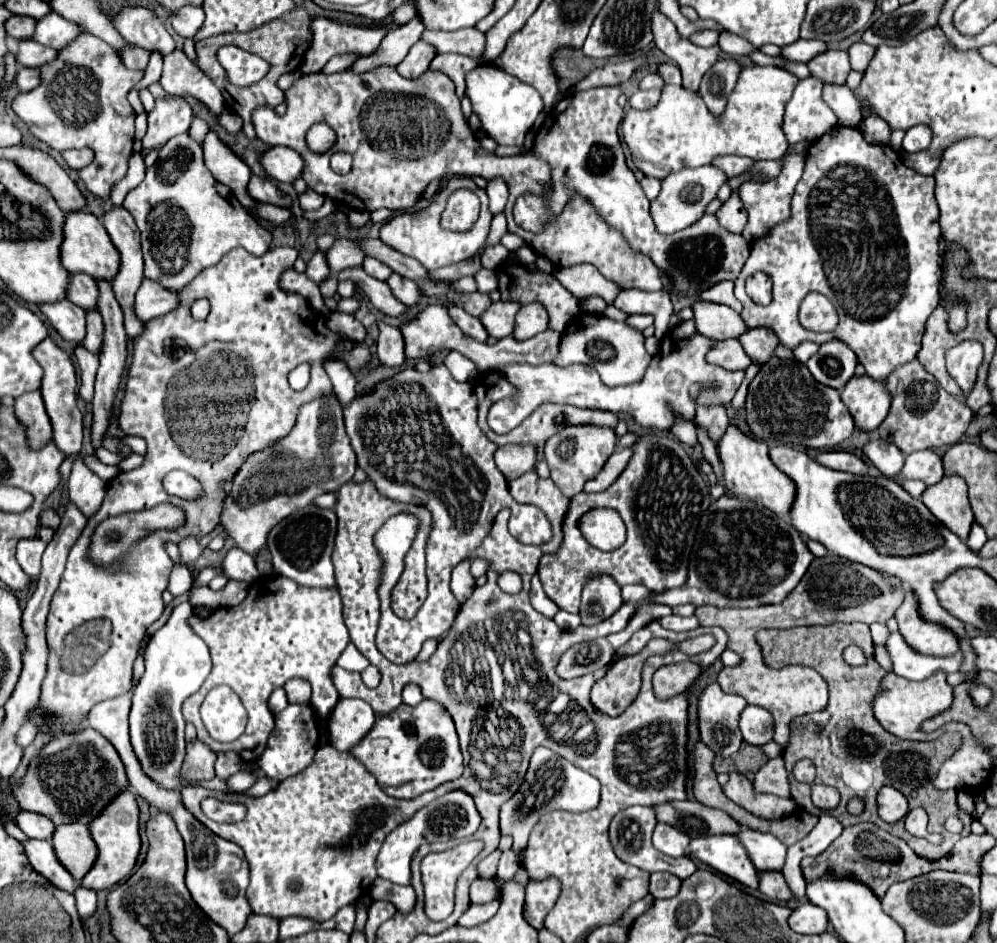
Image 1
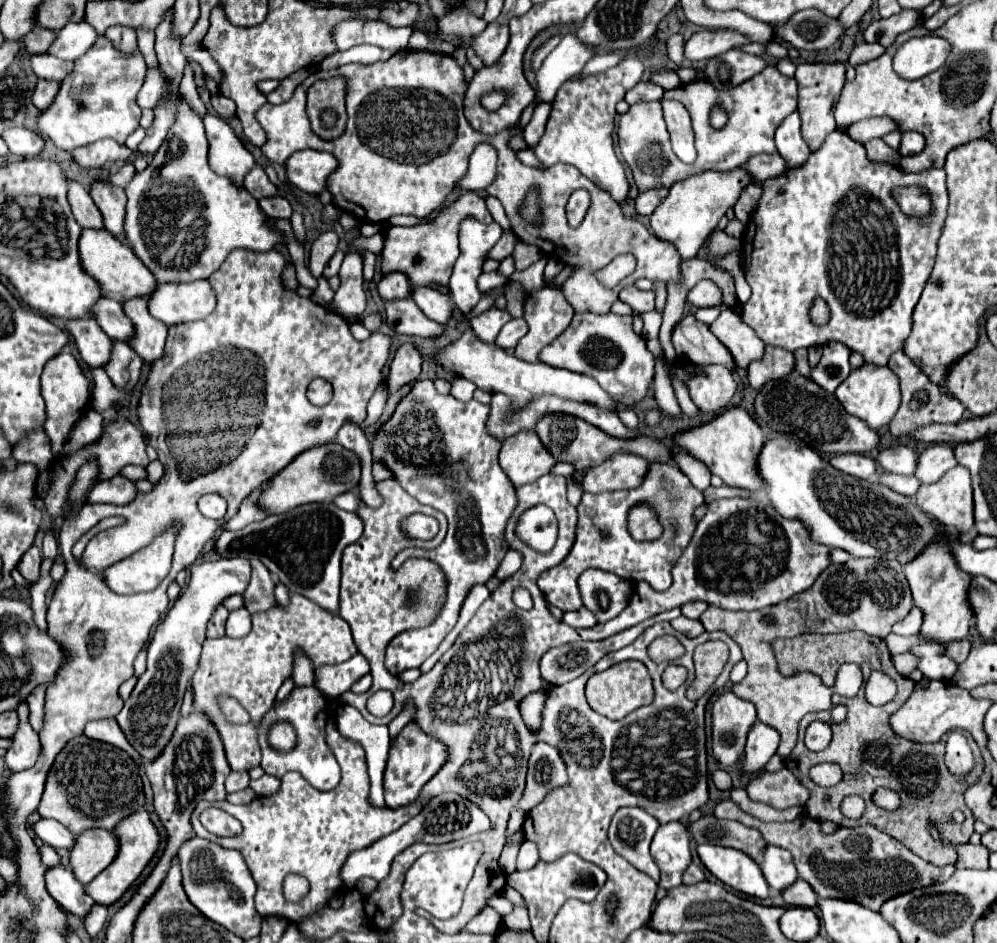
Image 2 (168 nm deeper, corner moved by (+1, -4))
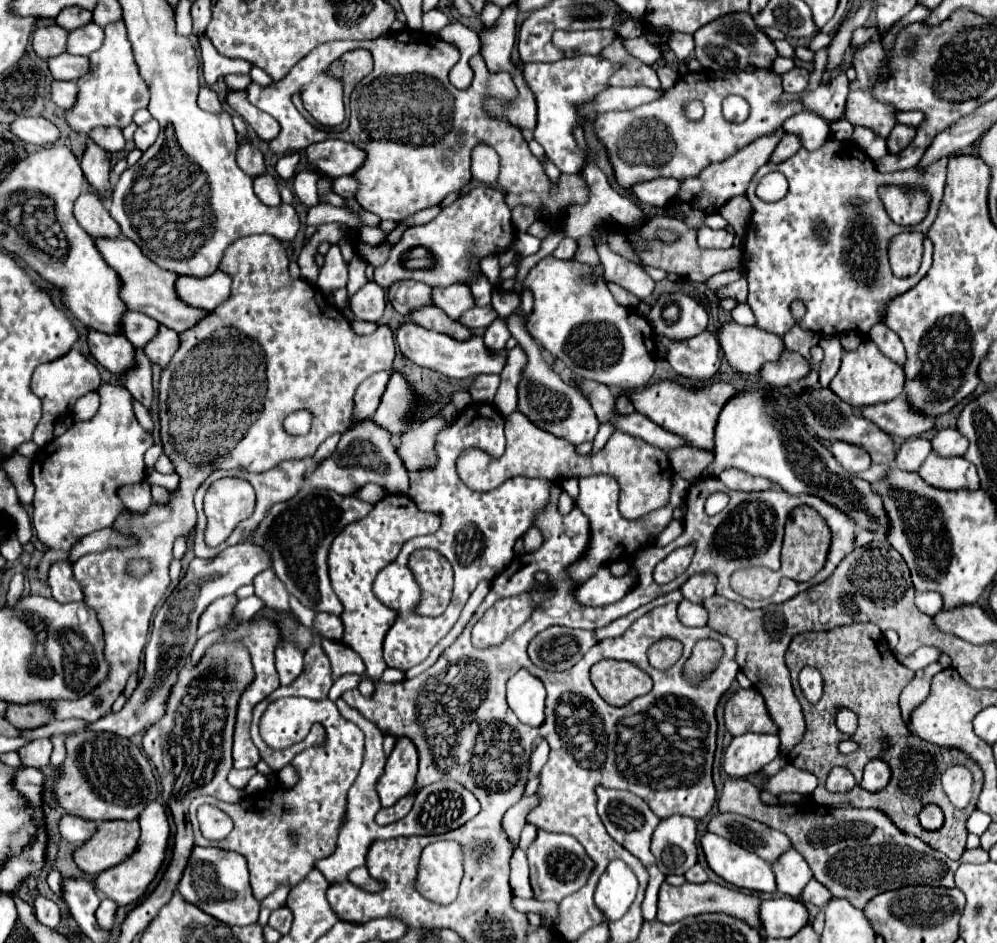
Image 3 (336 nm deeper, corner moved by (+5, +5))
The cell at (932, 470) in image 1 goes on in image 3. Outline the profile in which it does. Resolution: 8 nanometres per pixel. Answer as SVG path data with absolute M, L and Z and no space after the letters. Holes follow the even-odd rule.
M942 429L942 431L938 431L930 439L930 443L932 443L932 451L936 451L938 455L944 455L944 457L964 455L964 451L968 449L966 437L962 437L956 429Z

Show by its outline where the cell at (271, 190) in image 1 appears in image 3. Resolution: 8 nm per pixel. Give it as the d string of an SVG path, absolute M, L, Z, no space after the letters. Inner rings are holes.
M250 143L238 147L236 163L238 163L238 167L240 167L244 173L248 173L250 177L258 177L258 175L266 173L262 153L260 153L258 149L254 149Z

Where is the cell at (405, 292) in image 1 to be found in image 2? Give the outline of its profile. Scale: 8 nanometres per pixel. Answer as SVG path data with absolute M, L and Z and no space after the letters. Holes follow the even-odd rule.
M414 288L412 298L416 300L420 310L428 318L432 318L432 320L436 320L440 324L446 324L454 314L452 296L436 290L436 288Z

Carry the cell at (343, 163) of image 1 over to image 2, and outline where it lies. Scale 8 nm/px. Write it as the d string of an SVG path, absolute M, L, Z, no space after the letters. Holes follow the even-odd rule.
M302 150L288 158L288 182L302 192L320 194L326 190L328 176L338 168L338 160L328 152Z

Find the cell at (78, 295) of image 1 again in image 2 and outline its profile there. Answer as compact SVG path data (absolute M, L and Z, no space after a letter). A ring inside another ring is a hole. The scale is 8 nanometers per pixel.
M100 298L94 308L94 318L98 326L112 338L120 342L130 342L134 338L134 324L124 314L122 304L116 304L114 300Z

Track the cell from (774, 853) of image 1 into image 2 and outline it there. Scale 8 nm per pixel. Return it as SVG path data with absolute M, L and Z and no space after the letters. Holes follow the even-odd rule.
M770 846L764 850L764 860L760 862L760 868L768 884L776 892L790 888L798 880L798 872L792 862L792 854L778 846Z

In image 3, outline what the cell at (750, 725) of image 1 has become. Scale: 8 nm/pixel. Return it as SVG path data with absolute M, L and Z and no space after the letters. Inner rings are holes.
M744 733L734 737L724 753L724 769L730 777L746 777L760 771L778 755L780 739L770 733Z

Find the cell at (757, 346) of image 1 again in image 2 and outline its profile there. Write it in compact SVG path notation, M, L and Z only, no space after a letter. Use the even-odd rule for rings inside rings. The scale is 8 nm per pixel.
M766 346L768 352L764 354L764 360L748 366L748 380L750 386L760 390L764 384L772 380L784 380L788 374L796 372L796 358L788 350Z

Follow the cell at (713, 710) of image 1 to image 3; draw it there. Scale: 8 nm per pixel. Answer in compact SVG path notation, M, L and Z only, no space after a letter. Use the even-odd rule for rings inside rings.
M752 687L738 689L730 695L724 705L724 725L732 737L744 735L746 731L776 733L776 725L766 711L762 695Z

